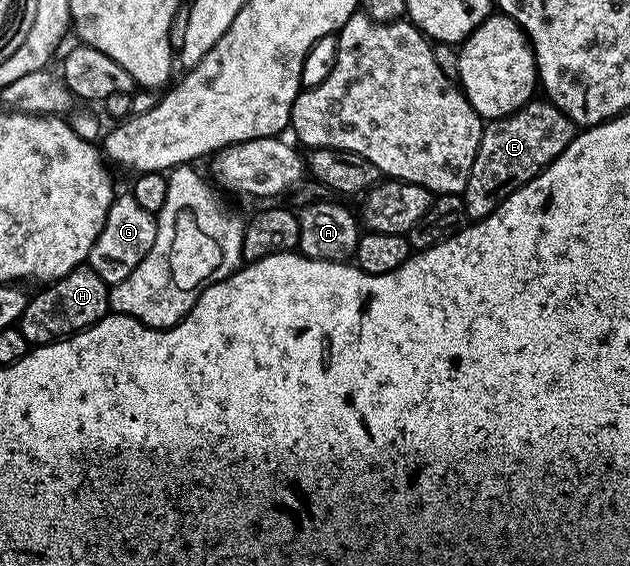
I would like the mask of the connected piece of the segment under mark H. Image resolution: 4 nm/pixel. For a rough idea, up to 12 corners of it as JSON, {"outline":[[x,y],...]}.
{"outline":[[90,268],[32,293],[18,327],[32,346],[108,313],[109,283]]}

